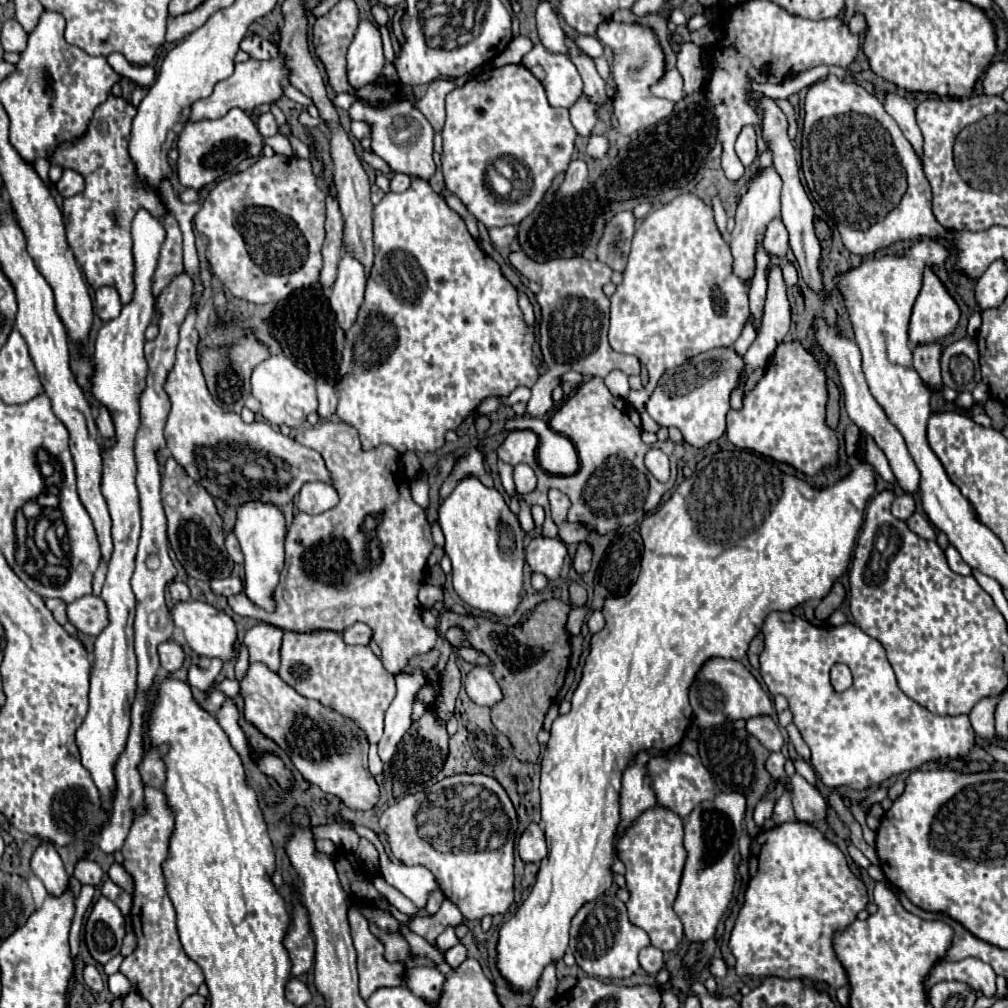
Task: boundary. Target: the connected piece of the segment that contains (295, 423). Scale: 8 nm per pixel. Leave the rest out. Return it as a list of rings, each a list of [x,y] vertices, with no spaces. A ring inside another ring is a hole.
[[[272,355],[256,365],[252,373],[252,395],[262,405],[262,417],[268,419],[272,425],[286,423],[290,427],[300,427],[306,417],[318,409],[316,381],[286,355]]]

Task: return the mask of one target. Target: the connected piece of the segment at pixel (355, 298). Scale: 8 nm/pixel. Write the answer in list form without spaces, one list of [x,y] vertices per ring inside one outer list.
[[[348,251],[342,253],[338,263],[338,277],[330,289],[330,305],[342,329],[350,329],[356,321],[358,307],[364,301],[366,269]]]

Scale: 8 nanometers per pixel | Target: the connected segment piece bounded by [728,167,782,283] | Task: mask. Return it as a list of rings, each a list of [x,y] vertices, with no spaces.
[[[768,167],[762,173],[758,173],[758,175],[752,177],[750,189],[742,197],[742,203],[738,205],[738,211],[736,211],[736,227],[730,233],[730,243],[728,245],[730,245],[732,257],[734,257],[732,273],[742,283],[746,283],[748,279],[754,277],[754,269],[756,269],[756,249],[764,241],[764,233],[766,233],[768,223],[774,217],[780,215],[780,187],[782,187],[782,181],[780,181],[778,173],[774,171],[774,167]]]

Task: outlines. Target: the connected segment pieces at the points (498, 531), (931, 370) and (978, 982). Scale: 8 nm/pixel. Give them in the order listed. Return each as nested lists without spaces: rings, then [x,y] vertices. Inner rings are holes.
[[[474,477],[462,479],[450,497],[442,501],[438,521],[446,537],[444,551],[452,561],[454,591],[460,599],[494,617],[514,615],[522,591],[524,535],[518,517],[510,513],[504,497]]]
[[[940,343],[936,345],[918,345],[912,349],[914,353],[914,369],[928,385],[930,393],[938,393],[942,389],[940,379]]]
[[[966,957],[962,961],[948,961],[948,963],[944,963],[944,969],[946,969],[946,979],[964,981],[974,991],[980,991],[986,997],[996,993],[994,969],[976,957]]]

